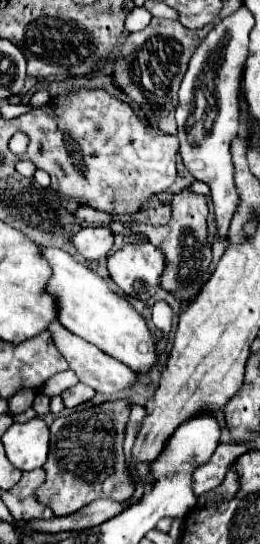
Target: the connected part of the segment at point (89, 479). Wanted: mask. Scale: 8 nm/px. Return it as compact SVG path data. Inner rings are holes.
M112 400L68 416L58 416L52 422L50 456L44 464L46 482L38 488L36 496L42 504L50 506L56 516L74 514L98 498L124 502L132 496L134 482L122 454L130 408L130 400Z

